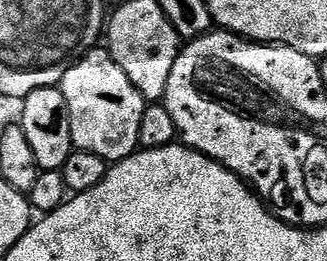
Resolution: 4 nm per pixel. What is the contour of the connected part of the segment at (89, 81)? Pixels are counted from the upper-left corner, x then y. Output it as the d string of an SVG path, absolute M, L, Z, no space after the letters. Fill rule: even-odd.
M109 49L87 50L73 64L67 65L60 89L68 104L75 150L96 152L96 156L100 156L107 164L113 164L122 162L129 154L135 153L139 149L140 116L144 116L148 103L145 98L140 96L140 92L136 92L132 80L128 80L128 76L124 76L124 68L120 68L120 64L116 64L110 59Z

